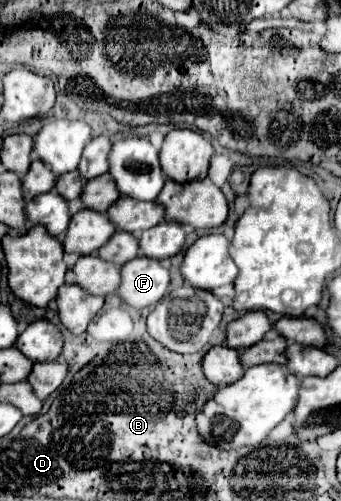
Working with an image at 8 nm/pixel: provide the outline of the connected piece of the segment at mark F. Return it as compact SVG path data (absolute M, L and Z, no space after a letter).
M140 256L122 266L122 284L118 296L132 308L154 306L164 298L170 286L170 270L158 260Z

